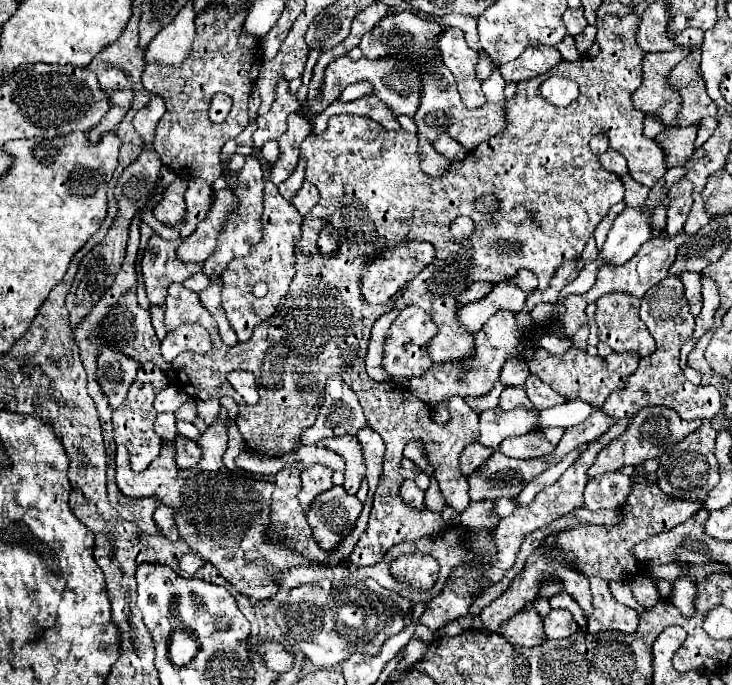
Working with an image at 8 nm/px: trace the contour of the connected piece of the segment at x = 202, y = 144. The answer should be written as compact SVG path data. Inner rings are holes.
M214 4L212 8L208 8L196 16L196 38L192 44L192 52L182 64L168 66L168 64L154 62L154 64L148 64L142 74L144 88L148 92L160 94L166 102L166 112L156 126L154 150L158 152L162 164L166 168L170 168L180 178L204 178L206 182L214 182L214 178L218 178L218 174L220 174L222 146L230 138L236 138L248 124L248 96L250 96L250 90L258 78L263 54L261 45L256 40L242 38L242 22L244 22L246 14L248 12L228 14L224 6ZM216 92L226 92L234 100L228 118L220 124L214 124L208 120L208 102L210 102L212 94L216 94Z

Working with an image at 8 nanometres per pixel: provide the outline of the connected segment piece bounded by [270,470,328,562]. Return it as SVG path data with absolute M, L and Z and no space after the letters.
M284 470L276 474L276 490L272 494L272 512L270 520L274 524L274 538L288 538L292 546L296 546L298 552L302 552L308 560L324 562L328 552L316 546L312 530L306 522L304 508L298 502L298 492L302 488L300 484L300 472L296 470Z

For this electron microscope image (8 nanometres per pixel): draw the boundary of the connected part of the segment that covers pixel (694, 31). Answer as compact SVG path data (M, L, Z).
M688 28L678 36L674 36L676 46L700 46L702 44L702 30L700 28Z

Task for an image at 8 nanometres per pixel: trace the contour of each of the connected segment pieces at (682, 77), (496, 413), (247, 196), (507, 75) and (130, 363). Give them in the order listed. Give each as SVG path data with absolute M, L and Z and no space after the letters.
M696 48L682 62L678 62L668 76L672 88L680 92L680 100L682 100L680 104L682 108L676 116L678 128L690 126L692 122L700 122L702 118L712 116L710 96L706 94L704 80L698 74L698 64L700 64L700 50Z
M490 408L480 414L480 438L478 442L488 448L498 448L498 444L504 438L512 436L524 436L532 430L540 430L538 426L540 414L536 408L512 408L512 410L502 410L502 408Z
M251 154L246 157L246 162L236 182L234 194L238 198L237 209L230 212L226 222L223 224L223 230L218 236L218 244L216 244L216 252L212 252L212 256L208 256L208 260L202 262L202 274L210 276L210 278L218 278L220 272L224 272L224 268L238 256L248 256L248 252L252 252L252 248L260 242L260 212L262 212L262 168L259 161Z
M534 46L534 48L526 48L520 58L516 58L508 64L502 64L500 72L502 72L502 78L506 84L508 82L518 84L522 80L530 80L540 74L546 74L560 60L562 60L562 56L554 46Z
M104 344L98 358L98 382L104 394L110 400L110 408L118 408L126 398L126 392L136 378L136 370L140 364L136 360L128 360L128 356L120 356L112 344Z

